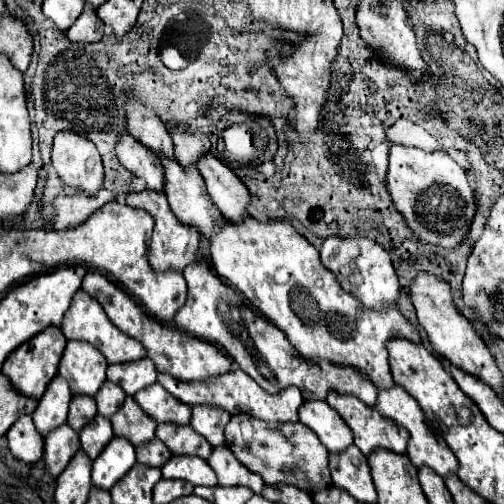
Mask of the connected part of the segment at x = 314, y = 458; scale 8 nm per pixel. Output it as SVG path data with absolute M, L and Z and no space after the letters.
M234 415L226 425L226 443L234 457L250 471L258 473L266 485L296 485L308 493L326 489L332 485L328 469L328 449L318 441L316 433L302 423L278 423L270 425L250 415Z

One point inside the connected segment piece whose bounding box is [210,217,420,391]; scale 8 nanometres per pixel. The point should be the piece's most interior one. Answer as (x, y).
(278, 271)

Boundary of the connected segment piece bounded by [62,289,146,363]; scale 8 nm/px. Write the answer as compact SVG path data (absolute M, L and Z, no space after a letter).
M82 289L74 295L74 301L62 323L62 333L68 341L86 341L86 343L94 345L106 357L108 363L130 363L130 361L138 361L138 359L146 357L144 347L136 339L130 339L126 333L122 333L118 327L114 327L110 323L110 319L106 317L104 309L100 307L100 303L94 297L90 297L88 293L84 293Z

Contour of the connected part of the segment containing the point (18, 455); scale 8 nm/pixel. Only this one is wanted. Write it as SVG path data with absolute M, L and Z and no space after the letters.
M30 415L20 417L6 433L6 439L8 439L8 449L14 459L22 463L36 463L42 457L44 439L38 437L38 431Z

